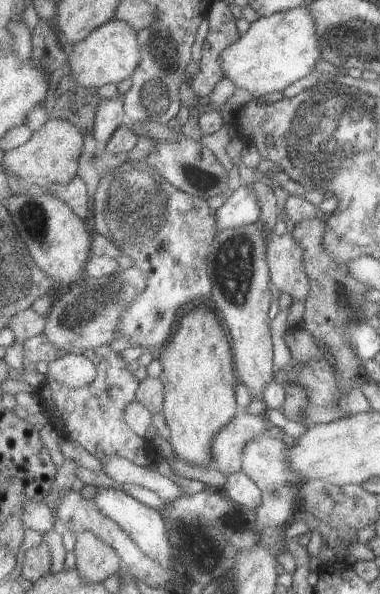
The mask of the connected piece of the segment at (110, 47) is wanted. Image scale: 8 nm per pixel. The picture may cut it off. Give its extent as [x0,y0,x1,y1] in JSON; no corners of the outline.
[70,18,142,89]

